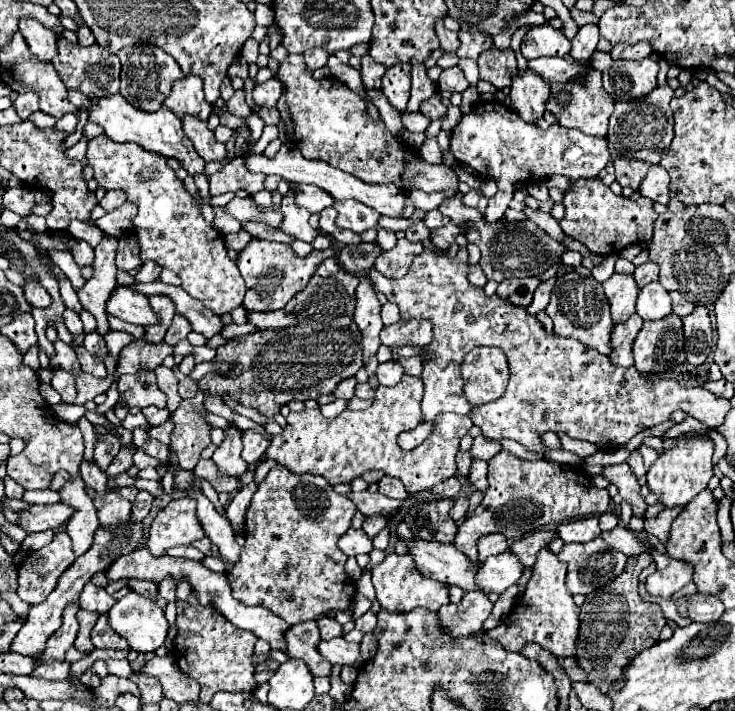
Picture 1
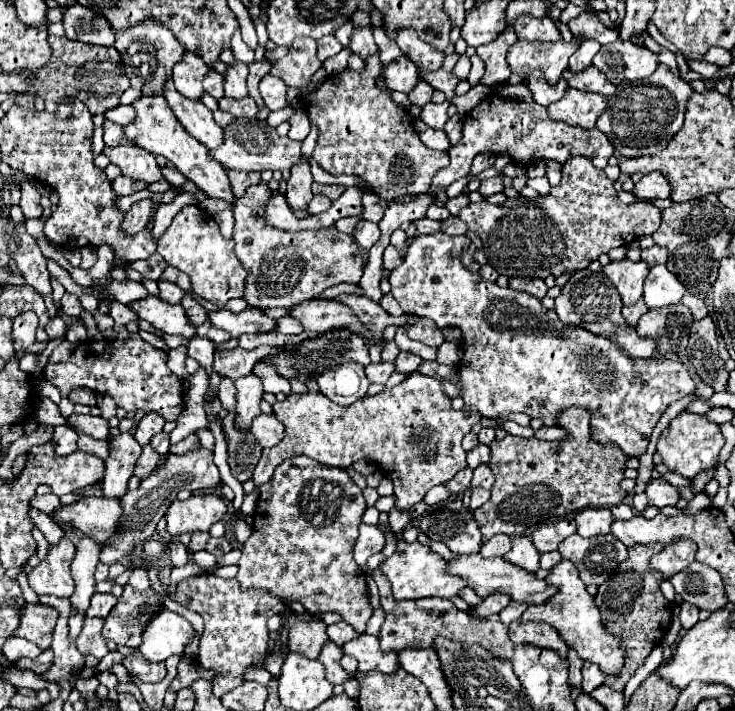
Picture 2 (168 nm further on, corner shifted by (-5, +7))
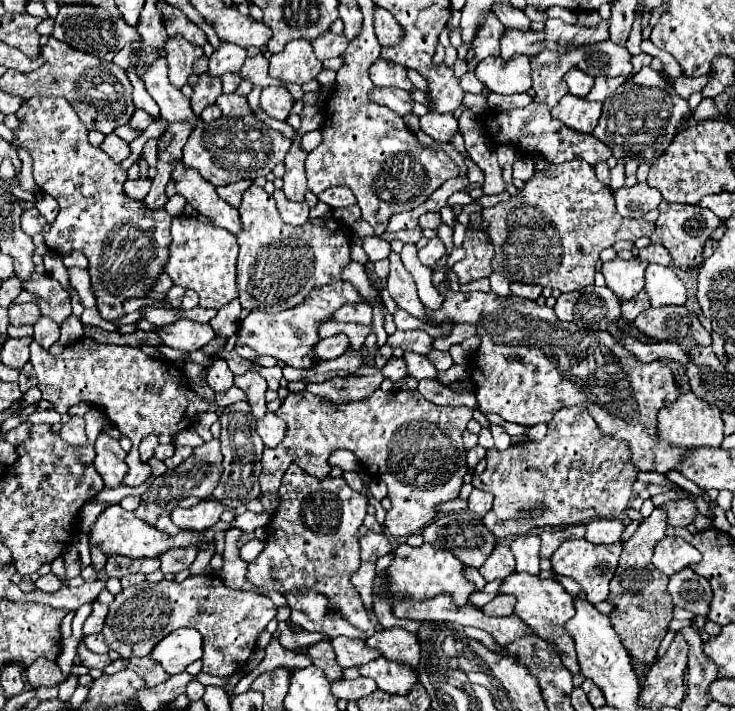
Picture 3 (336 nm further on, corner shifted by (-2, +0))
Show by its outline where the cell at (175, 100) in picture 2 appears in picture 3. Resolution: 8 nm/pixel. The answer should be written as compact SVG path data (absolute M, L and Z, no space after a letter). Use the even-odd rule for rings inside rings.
M161 56L157 58L147 72L141 76L149 96L157 102L157 106L161 108L161 118L165 118L167 122L193 122L197 124L197 120L193 120L193 114L189 114L189 98L181 94L179 88L175 88L169 78L167 78L167 60Z

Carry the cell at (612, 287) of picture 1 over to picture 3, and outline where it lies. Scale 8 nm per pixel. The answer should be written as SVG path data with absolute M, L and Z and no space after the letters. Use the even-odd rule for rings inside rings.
M615 258L611 262L605 262L601 272L607 280L607 286L621 300L631 300L643 290L645 268L647 268L647 262L641 262L639 258L633 258L633 260Z

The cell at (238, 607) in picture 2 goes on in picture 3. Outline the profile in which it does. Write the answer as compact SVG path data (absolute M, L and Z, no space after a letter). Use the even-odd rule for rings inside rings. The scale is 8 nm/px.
M207 574L207 576L187 576L183 582L167 582L167 580L161 580L159 584L151 584L151 582L143 582L143 584L135 584L135 586L129 586L129 588L123 588L117 596L115 596L115 600L109 604L109 614L107 614L107 620L105 620L105 626L103 626L103 634L105 634L105 640L107 640L107 644L109 644L109 648L111 650L115 650L115 652L119 652L119 656L123 658L123 660L129 660L129 658L135 658L135 656L149 656L151 654L151 650L153 650L153 646L155 646L155 624L159 626L159 624L169 624L169 626L173 626L173 628L169 628L169 630L175 630L175 628L195 628L201 636L203 636L203 640L205 640L205 654L203 654L203 672L205 674L211 674L211 676L231 676L233 672L237 672L239 668L243 668L245 666L245 662L247 662L247 658L251 656L251 652L255 650L255 642L257 642L257 636L259 636L259 632L263 632L265 630L265 626L269 624L269 620L271 618L275 618L275 614L277 614L277 608L275 608L275 604L267 598L267 596L261 596L261 594L255 594L255 592L243 592L243 590L231 590L231 588L227 588L223 582L221 582L221 578L219 576L215 576L215 574Z

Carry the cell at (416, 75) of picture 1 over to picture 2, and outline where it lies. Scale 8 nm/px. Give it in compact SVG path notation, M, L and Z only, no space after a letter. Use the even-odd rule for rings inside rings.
M404 29L400 31L400 37L396 37L396 45L402 49L404 55L408 55L414 65L418 67L418 71L436 71L442 67L444 61L444 53L436 51L432 45L424 43L418 39L416 31L412 29Z

